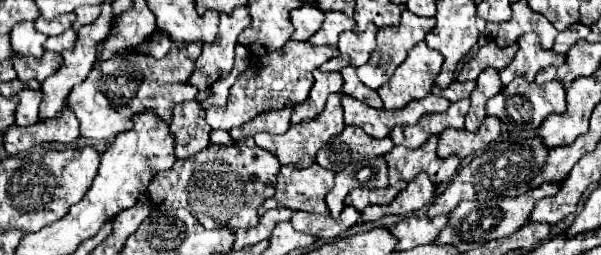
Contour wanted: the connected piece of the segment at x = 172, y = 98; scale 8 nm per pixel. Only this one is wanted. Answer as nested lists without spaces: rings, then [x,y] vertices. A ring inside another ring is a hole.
[[[173,43],[171,51],[163,59],[135,51],[129,53],[129,57],[97,61],[87,79],[75,85],[67,97],[67,105],[81,121],[81,135],[87,139],[113,139],[121,131],[133,129],[133,115],[141,115],[145,111],[153,111],[169,125],[173,107],[181,101],[195,99],[197,89],[189,85],[189,77],[199,55],[201,43],[191,43],[185,47]]]

